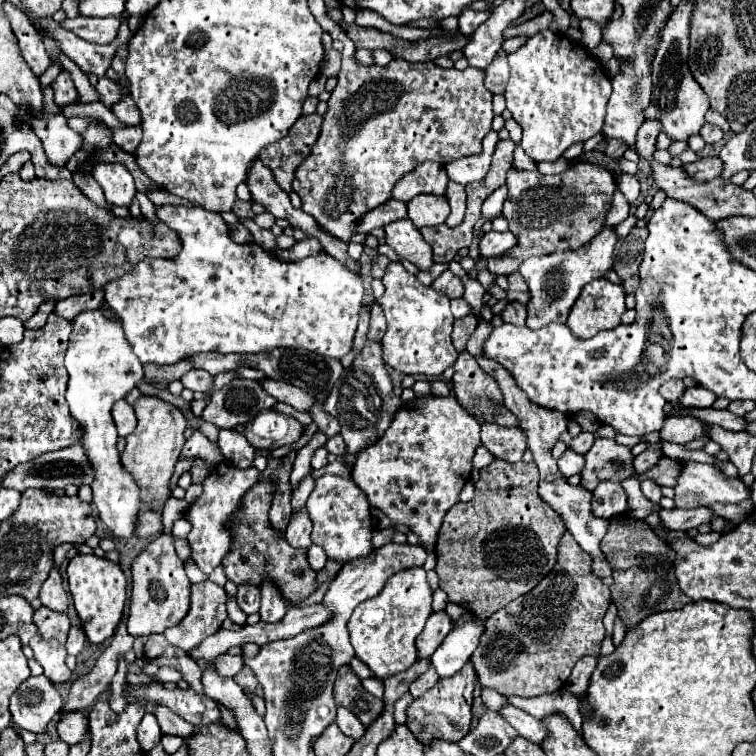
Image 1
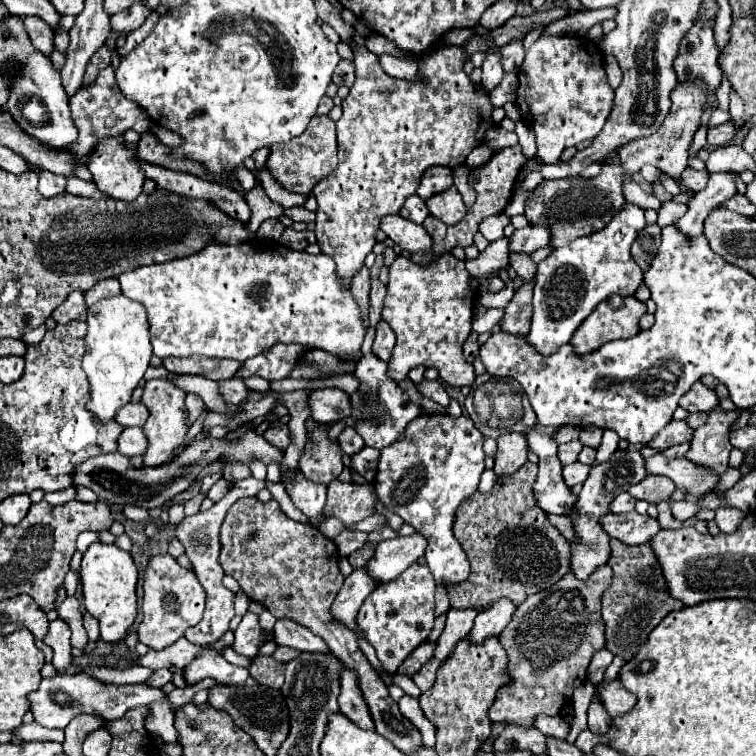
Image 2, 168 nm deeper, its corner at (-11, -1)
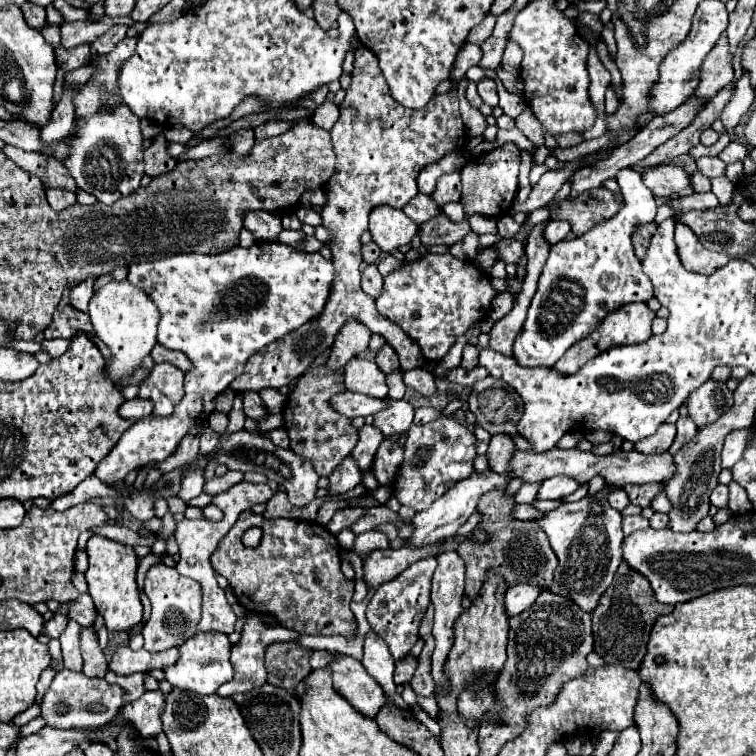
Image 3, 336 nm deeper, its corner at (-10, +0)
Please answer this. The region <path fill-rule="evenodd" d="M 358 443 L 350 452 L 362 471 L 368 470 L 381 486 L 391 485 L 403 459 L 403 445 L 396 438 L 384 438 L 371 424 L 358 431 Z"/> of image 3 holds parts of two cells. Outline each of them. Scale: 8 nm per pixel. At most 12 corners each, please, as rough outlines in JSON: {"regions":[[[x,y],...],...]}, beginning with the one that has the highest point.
{"regions":[[[371,424],[358,431],[350,452],[362,471],[373,469],[377,448],[385,440]],[[385,438],[371,472],[381,486],[391,485],[403,459],[403,445]]]}

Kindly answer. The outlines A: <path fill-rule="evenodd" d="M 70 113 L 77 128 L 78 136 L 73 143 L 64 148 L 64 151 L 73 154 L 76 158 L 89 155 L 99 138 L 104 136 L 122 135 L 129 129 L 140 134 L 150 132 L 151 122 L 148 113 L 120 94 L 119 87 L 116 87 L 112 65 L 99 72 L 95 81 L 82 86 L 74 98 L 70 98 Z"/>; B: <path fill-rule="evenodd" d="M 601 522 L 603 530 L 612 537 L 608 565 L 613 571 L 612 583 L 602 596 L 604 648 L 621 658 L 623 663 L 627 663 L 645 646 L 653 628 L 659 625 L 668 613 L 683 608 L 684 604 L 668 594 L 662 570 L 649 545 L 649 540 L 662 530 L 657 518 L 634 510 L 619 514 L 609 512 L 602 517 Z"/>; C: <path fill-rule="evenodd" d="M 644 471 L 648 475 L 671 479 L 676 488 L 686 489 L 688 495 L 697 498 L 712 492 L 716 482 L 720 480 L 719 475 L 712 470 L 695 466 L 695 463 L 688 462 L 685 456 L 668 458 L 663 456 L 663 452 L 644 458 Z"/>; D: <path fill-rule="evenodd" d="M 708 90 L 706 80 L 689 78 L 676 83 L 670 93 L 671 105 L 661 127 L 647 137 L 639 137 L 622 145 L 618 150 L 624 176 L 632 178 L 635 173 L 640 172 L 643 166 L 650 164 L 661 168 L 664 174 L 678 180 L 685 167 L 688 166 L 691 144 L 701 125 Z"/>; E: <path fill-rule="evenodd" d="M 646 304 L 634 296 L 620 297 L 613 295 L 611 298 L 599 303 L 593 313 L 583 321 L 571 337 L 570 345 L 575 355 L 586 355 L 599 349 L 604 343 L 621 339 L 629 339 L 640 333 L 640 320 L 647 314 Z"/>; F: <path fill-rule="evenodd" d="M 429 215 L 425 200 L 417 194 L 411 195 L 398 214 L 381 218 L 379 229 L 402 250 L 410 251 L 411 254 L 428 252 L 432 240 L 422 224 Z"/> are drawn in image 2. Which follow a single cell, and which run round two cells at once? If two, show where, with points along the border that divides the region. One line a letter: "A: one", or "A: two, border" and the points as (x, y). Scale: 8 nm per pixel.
A: one
B: two, border (612, 538), (617, 538), (621, 542), (631, 545), (648, 542)
C: one
D: one
E: one
F: two, border (398, 214), (410, 220), (421, 224)

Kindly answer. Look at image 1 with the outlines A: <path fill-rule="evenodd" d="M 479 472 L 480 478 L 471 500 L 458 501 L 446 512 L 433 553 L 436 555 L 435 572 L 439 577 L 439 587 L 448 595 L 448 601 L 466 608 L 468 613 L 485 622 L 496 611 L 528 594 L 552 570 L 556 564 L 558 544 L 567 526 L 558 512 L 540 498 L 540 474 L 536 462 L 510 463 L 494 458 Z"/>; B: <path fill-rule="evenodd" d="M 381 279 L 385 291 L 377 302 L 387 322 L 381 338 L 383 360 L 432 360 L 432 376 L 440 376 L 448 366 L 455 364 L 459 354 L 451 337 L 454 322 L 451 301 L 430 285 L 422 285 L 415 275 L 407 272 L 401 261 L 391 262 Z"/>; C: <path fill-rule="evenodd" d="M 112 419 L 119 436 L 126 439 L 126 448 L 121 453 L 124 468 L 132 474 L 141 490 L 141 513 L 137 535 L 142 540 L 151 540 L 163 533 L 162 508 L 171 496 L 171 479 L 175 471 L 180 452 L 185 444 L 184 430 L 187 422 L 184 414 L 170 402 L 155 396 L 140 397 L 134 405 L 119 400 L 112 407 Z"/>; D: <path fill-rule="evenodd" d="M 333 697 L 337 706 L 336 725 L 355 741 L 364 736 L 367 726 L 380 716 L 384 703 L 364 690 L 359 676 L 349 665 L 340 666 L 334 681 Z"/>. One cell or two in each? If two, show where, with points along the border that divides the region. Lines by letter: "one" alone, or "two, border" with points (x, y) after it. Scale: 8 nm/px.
A: one
B: one
C: two, border (133, 405), (136, 424), (135, 428), (125, 437)
D: two, border (337, 707), (342, 706), (349, 709), (365, 727)

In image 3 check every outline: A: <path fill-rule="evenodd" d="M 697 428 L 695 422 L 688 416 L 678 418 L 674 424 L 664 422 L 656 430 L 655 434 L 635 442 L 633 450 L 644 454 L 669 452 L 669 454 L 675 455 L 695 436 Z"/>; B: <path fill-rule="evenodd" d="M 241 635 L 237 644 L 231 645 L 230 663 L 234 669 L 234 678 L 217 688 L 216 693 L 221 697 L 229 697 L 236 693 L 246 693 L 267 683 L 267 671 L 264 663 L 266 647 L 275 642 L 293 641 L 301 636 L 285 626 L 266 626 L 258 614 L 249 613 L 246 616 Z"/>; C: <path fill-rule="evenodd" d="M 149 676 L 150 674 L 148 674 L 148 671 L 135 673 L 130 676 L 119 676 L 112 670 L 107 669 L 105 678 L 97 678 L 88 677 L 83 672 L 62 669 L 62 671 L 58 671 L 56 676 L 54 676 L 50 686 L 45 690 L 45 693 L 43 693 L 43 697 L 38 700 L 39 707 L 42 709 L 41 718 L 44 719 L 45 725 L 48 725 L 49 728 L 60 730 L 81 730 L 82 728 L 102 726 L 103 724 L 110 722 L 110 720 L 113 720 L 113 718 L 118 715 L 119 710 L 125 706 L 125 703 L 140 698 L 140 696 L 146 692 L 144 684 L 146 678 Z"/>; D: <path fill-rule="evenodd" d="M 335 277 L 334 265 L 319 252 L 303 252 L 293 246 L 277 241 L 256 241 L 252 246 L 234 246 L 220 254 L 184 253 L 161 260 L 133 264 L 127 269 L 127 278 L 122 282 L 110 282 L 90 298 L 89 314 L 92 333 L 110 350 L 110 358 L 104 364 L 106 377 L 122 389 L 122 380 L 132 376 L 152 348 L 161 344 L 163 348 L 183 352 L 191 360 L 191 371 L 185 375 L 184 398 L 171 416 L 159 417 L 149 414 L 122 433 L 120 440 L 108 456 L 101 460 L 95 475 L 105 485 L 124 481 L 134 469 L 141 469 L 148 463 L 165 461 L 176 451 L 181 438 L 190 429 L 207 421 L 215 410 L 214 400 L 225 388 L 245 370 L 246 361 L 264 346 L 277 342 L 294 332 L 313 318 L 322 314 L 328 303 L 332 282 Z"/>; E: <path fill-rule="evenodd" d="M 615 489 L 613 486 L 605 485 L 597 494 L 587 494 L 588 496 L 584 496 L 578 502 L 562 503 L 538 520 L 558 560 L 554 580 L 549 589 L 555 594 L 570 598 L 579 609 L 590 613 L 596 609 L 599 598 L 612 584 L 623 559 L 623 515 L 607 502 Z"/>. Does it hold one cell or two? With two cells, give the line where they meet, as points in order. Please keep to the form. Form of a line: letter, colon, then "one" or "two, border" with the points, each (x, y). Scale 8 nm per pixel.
A: two, border (675, 423), (675, 437), (667, 451)
B: one
C: two, border (105, 678), (109, 683), (117, 684), (123, 689), (125, 702)
D: two, border (126, 280), (139, 287), (159, 311), (159, 319), (156, 326), (157, 342)
E: one

